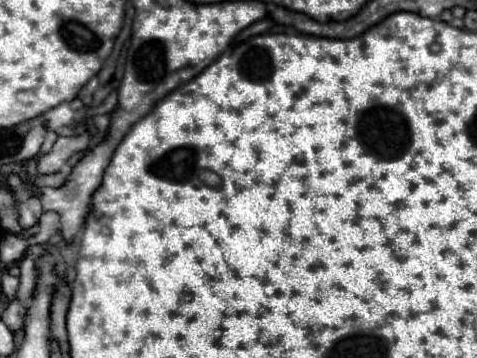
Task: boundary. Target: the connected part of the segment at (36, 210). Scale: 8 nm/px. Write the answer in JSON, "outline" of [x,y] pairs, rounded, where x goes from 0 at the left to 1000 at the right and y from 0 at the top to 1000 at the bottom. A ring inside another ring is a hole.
{"outline":[[[59,553],[50,564],[34,564],[34,575],[38,575],[38,598],[42,598],[38,620],[50,637],[75,626],[84,615],[84,603],[88,603],[88,575],[84,575],[84,564],[75,553]]]}

